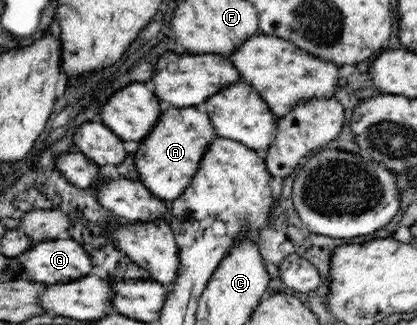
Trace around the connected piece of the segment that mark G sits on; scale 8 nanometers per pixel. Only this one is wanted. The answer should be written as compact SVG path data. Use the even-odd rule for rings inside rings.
M73 238L54 239L36 243L36 246L19 256L21 277L41 284L67 284L89 276L94 268L91 255Z

